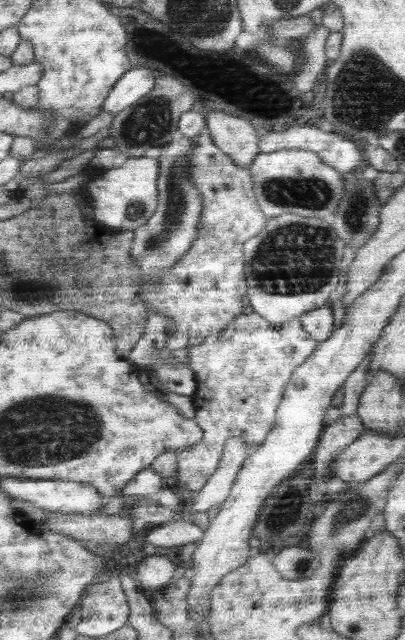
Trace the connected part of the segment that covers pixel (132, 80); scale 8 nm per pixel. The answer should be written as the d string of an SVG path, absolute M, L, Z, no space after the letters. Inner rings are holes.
M145 65L132 67L132 70L126 73L112 89L102 110L116 115L120 114L144 99L153 90L155 83L156 77L150 67Z

